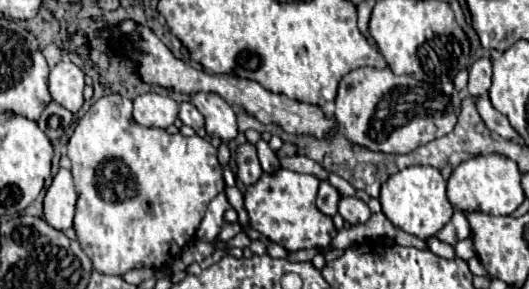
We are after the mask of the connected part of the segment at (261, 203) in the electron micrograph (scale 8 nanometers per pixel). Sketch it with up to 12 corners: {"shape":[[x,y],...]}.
{"shape":[[288,169],[246,189],[252,229],[292,253],[328,249],[320,181]]}

